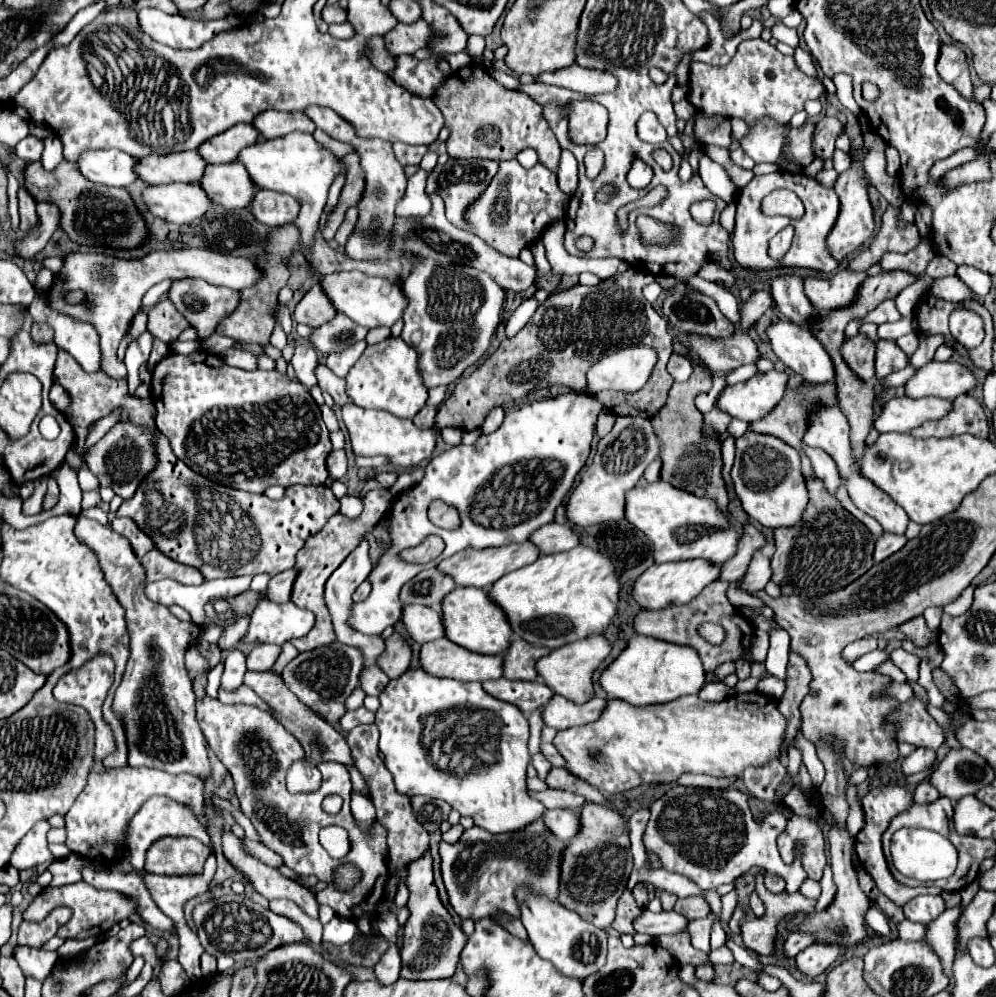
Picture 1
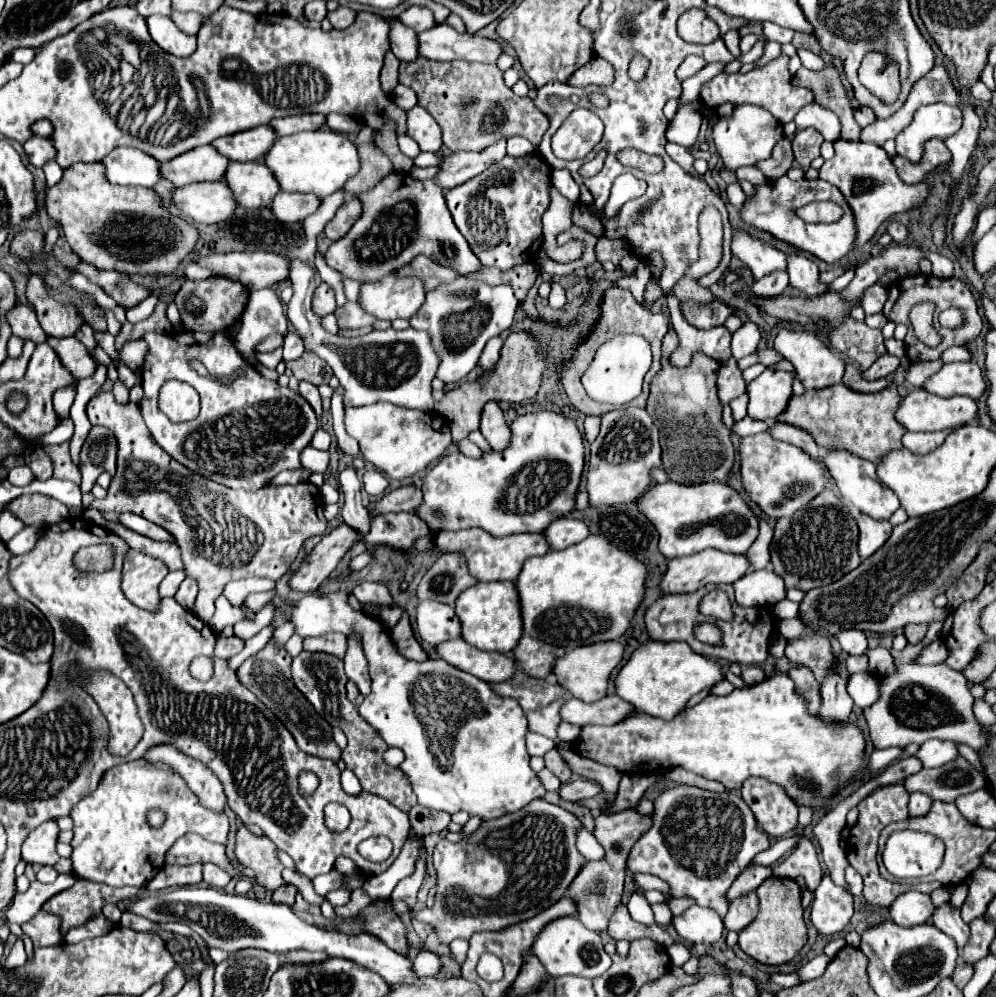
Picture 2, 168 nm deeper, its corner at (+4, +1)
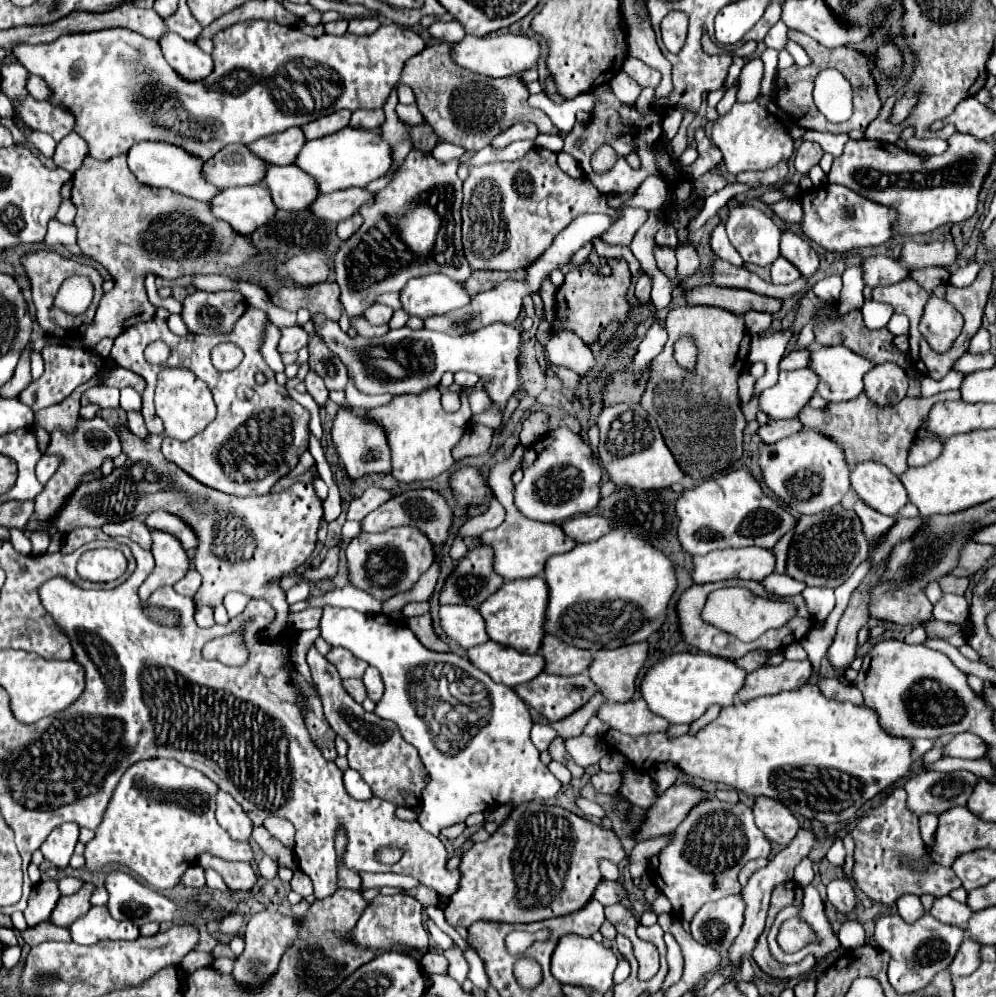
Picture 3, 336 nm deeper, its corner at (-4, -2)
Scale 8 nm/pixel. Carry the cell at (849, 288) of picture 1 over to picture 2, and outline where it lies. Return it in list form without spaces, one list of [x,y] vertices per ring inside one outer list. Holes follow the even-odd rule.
[[[788,254],[786,260],[788,260],[786,272],[790,274],[790,286],[802,290],[806,296],[818,296],[828,290],[828,286],[818,280],[818,266],[812,258],[802,254]]]

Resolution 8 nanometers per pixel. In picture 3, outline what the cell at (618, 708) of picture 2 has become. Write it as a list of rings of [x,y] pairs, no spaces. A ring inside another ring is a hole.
[[[644,699],[626,701],[626,703],[604,703],[598,709],[596,717],[600,721],[604,721],[610,729],[616,729],[620,733],[628,733],[632,737],[668,729],[668,721],[654,715],[648,709]]]

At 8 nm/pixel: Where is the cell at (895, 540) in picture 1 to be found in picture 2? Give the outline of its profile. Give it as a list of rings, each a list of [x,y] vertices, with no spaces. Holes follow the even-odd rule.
[[[860,514],[856,518],[860,540],[858,540],[858,554],[862,560],[872,556],[892,534],[892,524],[888,520],[874,520],[866,514]]]

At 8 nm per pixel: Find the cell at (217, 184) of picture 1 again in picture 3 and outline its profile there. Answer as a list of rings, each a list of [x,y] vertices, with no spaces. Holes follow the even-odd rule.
[[[268,165],[262,183],[264,187],[268,187],[272,201],[276,203],[276,209],[300,211],[306,209],[318,197],[314,179],[296,165],[286,165],[286,167]]]

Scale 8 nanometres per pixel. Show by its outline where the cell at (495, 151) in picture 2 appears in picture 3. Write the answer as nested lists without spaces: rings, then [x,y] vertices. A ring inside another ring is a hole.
[[[516,123],[510,129],[506,129],[502,135],[498,135],[492,141],[492,147],[500,151],[506,145],[510,145],[512,141],[518,141],[518,139],[536,139],[536,135],[538,135],[538,129],[536,129],[534,123]]]

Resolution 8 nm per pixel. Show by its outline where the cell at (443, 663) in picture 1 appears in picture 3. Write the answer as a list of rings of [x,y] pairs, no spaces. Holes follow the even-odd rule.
[[[486,641],[468,649],[468,659],[470,663],[476,663],[476,667],[480,667],[480,671],[484,671],[494,683],[502,683],[508,687],[528,683],[530,679],[540,675],[544,667],[544,659],[540,653],[520,653],[494,641]]]

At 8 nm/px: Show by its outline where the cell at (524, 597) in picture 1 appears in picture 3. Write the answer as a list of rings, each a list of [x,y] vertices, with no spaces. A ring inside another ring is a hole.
[[[610,531],[598,541],[576,545],[572,551],[562,555],[552,555],[544,565],[544,581],[548,585],[544,633],[558,635],[568,645],[588,651],[616,649],[646,641],[664,623],[668,601],[676,591],[676,575],[668,557],[664,557],[660,549],[644,543],[640,537],[622,531]]]

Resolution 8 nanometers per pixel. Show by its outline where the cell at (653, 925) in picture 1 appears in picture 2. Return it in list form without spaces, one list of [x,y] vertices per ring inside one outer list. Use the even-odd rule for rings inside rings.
[[[692,906],[684,914],[672,918],[672,926],[678,936],[690,944],[714,944],[724,932],[722,918],[712,908]]]

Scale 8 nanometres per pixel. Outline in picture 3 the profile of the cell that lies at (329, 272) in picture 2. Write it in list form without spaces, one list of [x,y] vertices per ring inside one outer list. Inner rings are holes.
[[[356,316],[350,318],[350,325],[357,331],[358,335],[366,337],[367,339],[381,337],[386,331],[390,330],[387,324],[373,326],[365,318]]]

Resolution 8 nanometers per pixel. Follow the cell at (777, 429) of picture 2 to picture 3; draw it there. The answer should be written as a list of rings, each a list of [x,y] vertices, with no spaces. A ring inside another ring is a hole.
[[[786,419],[786,421],[768,421],[764,427],[758,429],[758,435],[764,443],[776,443],[788,435],[794,435],[796,431],[804,429],[804,425],[798,419]]]

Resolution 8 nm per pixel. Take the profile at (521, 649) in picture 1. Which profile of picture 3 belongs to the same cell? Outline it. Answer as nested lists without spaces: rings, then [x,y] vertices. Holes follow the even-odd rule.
[[[546,635],[542,639],[540,653],[544,657],[544,673],[560,677],[584,673],[592,661],[590,651],[572,647],[562,639],[558,639],[556,635]]]

